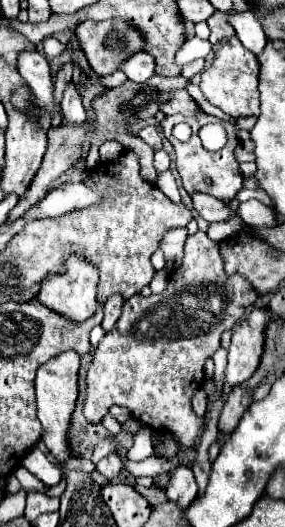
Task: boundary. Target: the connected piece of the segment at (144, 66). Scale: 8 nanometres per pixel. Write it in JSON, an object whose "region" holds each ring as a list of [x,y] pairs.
{"region":[[[129,56],[127,60],[123,60],[123,64],[119,64],[119,70],[133,82],[145,82],[147,78],[151,78],[151,74],[155,74],[155,60],[153,58],[131,60]]]}

